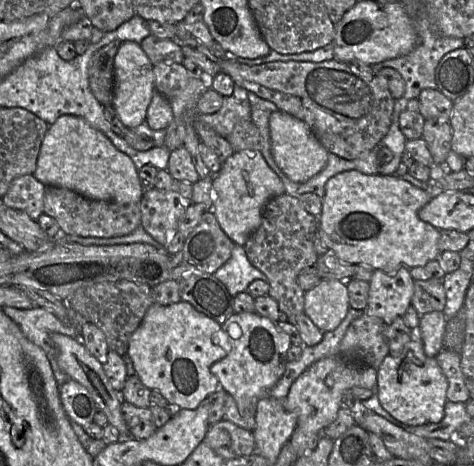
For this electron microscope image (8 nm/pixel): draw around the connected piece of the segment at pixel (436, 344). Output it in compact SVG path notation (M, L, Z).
M433 311L420 317L418 335L428 357L436 357L443 349L443 337L449 319L443 311Z

